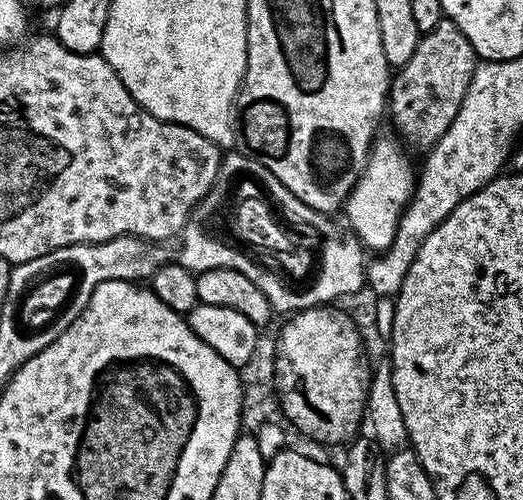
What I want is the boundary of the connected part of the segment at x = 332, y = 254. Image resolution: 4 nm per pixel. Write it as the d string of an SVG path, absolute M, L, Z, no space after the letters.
M216 190L210 192L190 211L190 217L196 218L196 220L192 219L192 222L186 222L183 234L179 237L180 248L178 256L176 256L176 262L180 266L184 266L185 269L195 274L212 269L240 270L240 274L245 274L246 277L252 278L252 282L256 282L256 286L260 286L260 290L264 290L268 302L274 307L275 313L278 314L282 314L282 312L293 314L295 312L303 312L306 308L330 306L338 302L341 297L353 297L354 294L350 291L350 288L356 288L361 293L367 287L366 269L368 267L368 256L357 235L354 234L349 234L350 236L332 235L327 247L325 247L326 256L319 283L311 292L305 294L289 292L288 287L271 280L270 276L266 276L266 272L258 272L258 268L249 265L247 259L235 247L230 246L230 258L222 260L222 250L227 246L227 243L221 239L216 240L206 232L206 225L210 222L209 219L217 212L220 206L219 194L220 192Z

